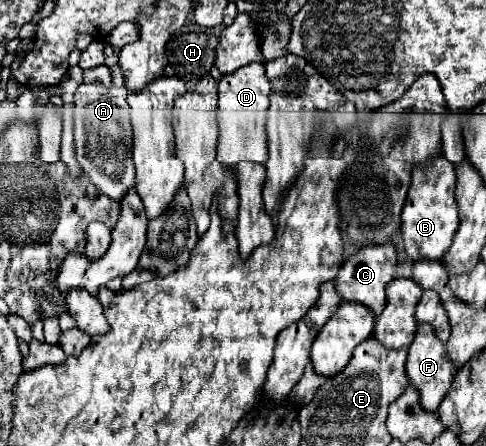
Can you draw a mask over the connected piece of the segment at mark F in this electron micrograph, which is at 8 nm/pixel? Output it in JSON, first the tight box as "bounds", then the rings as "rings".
{"bounds":[405,324,457,412],"rings":[[[419,324],[417,328],[417,334],[415,334],[415,340],[411,342],[409,346],[409,356],[407,356],[407,364],[405,364],[405,370],[407,370],[407,378],[411,380],[411,386],[415,386],[421,394],[421,404],[423,408],[435,412],[439,402],[445,398],[445,394],[449,392],[451,388],[451,382],[457,374],[457,368],[455,364],[449,360],[447,356],[447,348],[445,344],[439,340],[439,336],[435,334],[435,328],[431,328],[431,324]]]}

